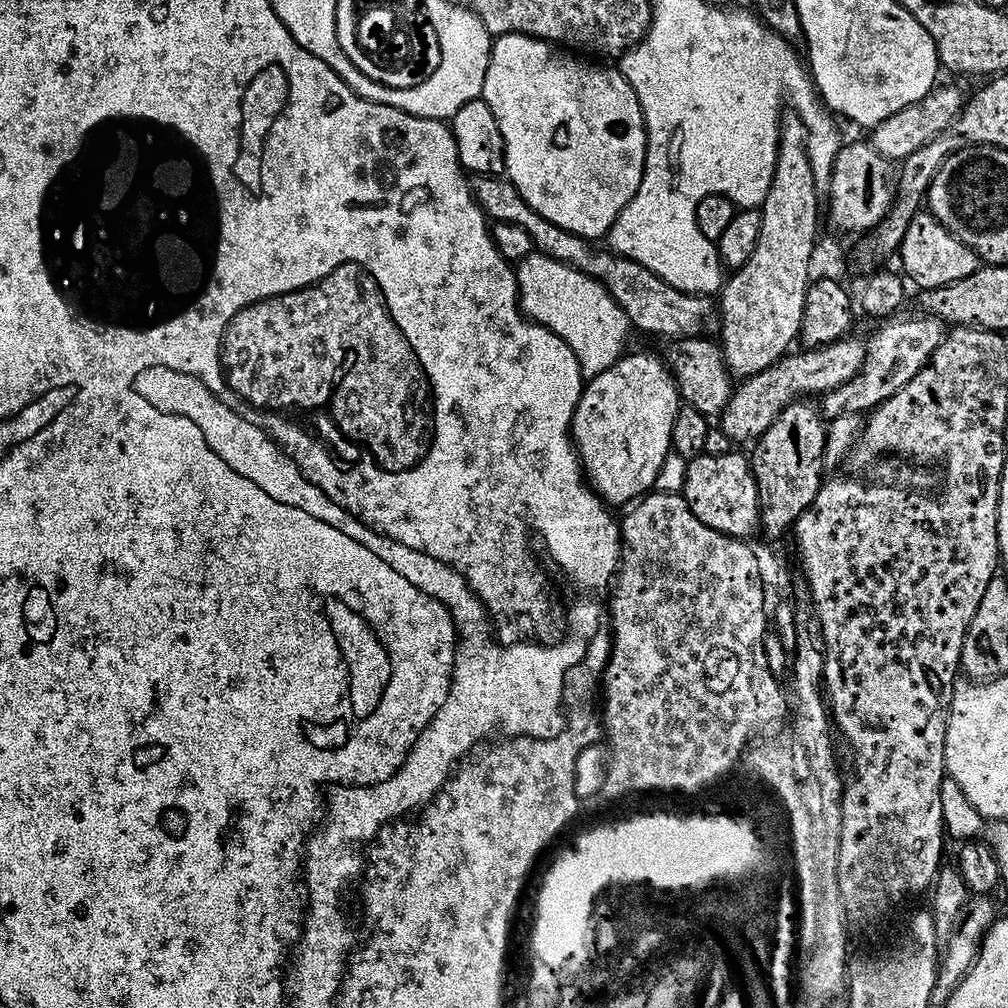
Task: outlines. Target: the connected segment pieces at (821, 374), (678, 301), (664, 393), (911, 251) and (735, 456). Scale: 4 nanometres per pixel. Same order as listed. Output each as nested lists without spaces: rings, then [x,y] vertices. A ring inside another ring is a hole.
[[[845,338],[833,347],[819,350],[800,350],[800,353],[789,354],[765,372],[747,377],[744,384],[732,393],[732,401],[722,417],[722,431],[733,442],[752,440],[764,435],[770,426],[782,414],[784,408],[808,396],[809,388],[825,388],[827,393],[834,392],[848,384],[864,369],[868,357],[868,344],[865,341]]]
[[[496,178],[489,179],[489,184],[484,184],[478,188],[478,199],[487,215],[496,222],[507,222],[510,224],[519,224],[530,234],[533,245],[543,255],[552,260],[561,262],[576,262],[578,268],[596,280],[604,283],[612,294],[612,297],[623,306],[624,311],[628,313],[631,321],[640,322],[641,326],[652,334],[660,336],[680,336],[679,338],[699,337],[708,320],[716,312],[715,299],[709,296],[694,296],[686,294],[667,286],[660,279],[659,275],[647,274],[644,266],[636,260],[614,257],[611,253],[602,254],[595,252],[595,247],[585,244],[579,236],[572,232],[562,230],[554,226],[546,218],[542,218],[536,212],[525,204],[524,199],[511,183],[503,182]],[[644,283],[644,288],[640,286]]]
[[[632,354],[625,355],[620,363],[601,372],[591,383],[592,385],[584,388],[584,397],[576,408],[570,435],[575,447],[582,450],[582,467],[591,487],[609,505],[631,505],[655,489],[652,487],[655,486],[656,479],[662,476],[664,464],[673,451],[672,435],[682,407],[680,385],[673,369],[668,369],[658,357]]]
[[[918,214],[910,222],[898,249],[898,257],[904,263],[903,275],[920,287],[920,290],[945,288],[963,280],[973,279],[982,268],[982,261],[975,250],[960,239],[949,225],[931,214]]]
[[[739,450],[724,456],[701,454],[687,465],[688,481],[682,495],[691,506],[694,515],[706,526],[724,536],[747,541],[762,524],[762,497],[760,482],[752,470],[752,461]]]

